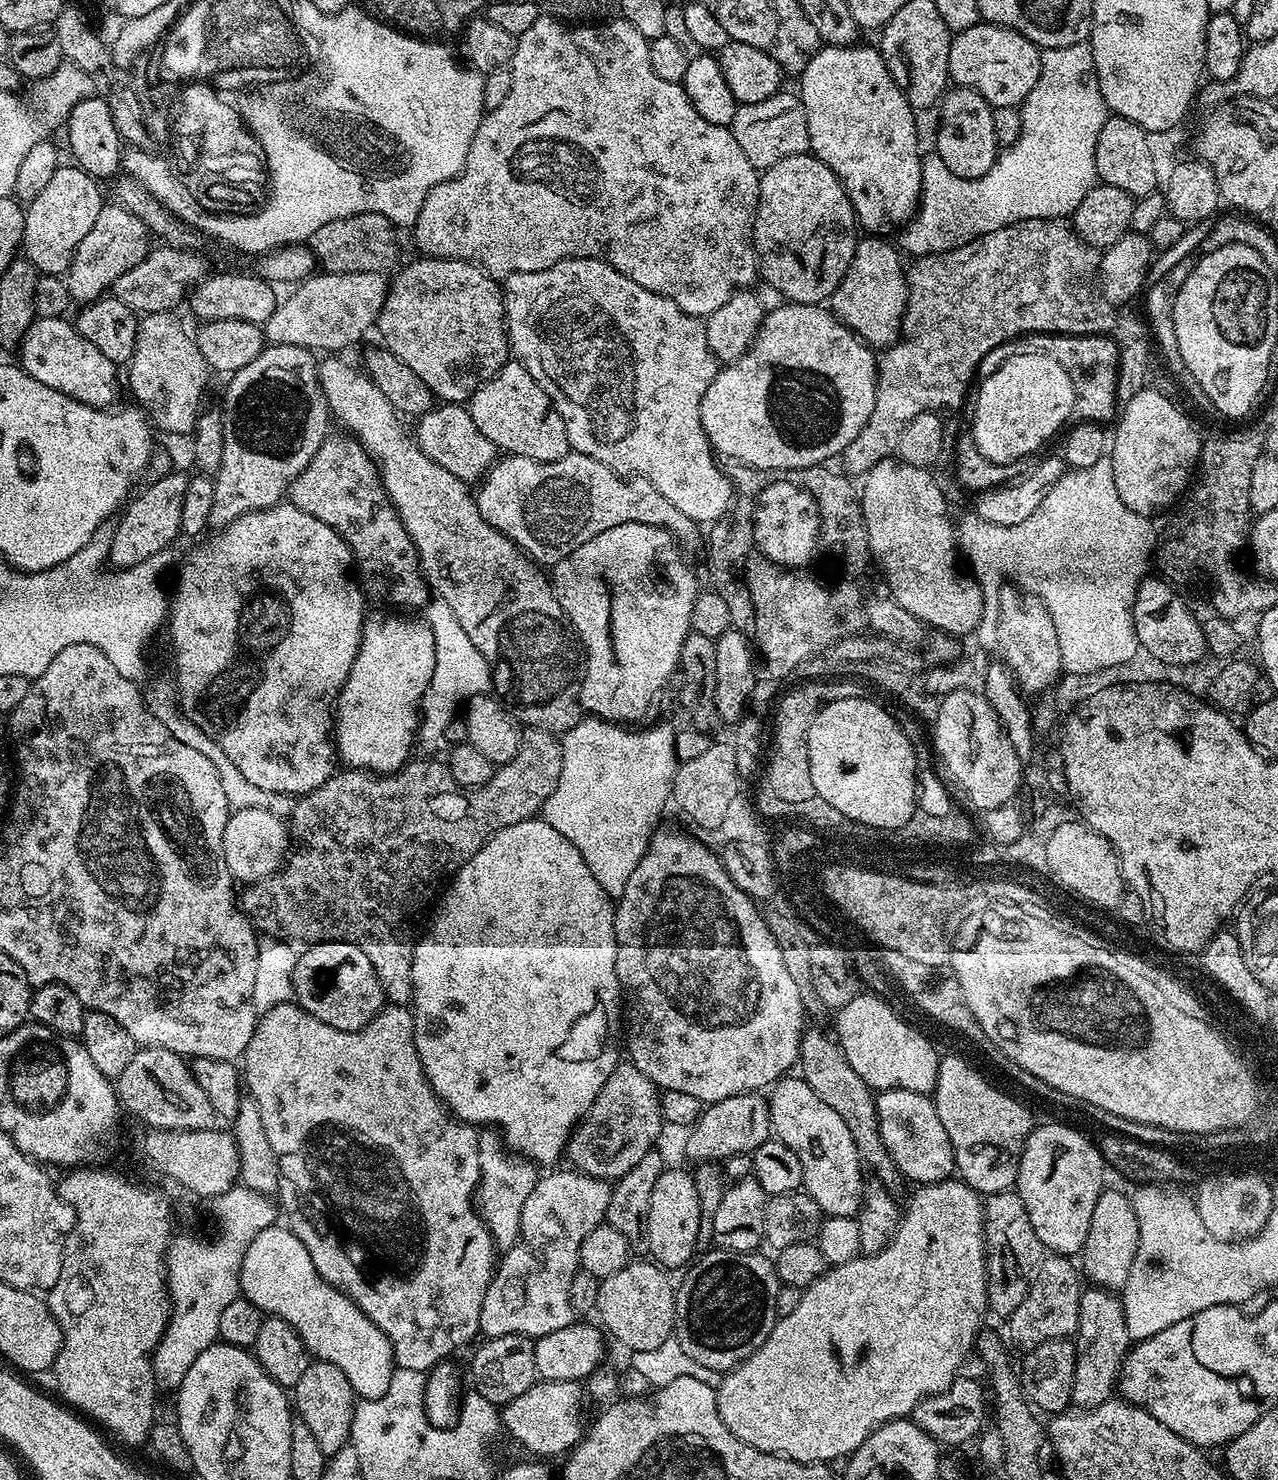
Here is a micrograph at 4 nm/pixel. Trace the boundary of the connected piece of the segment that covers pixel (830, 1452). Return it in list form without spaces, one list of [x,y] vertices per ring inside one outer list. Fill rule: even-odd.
[[[959,1178],[940,1180],[937,1184],[925,1184],[915,1189],[908,1208],[903,1209],[900,1218],[900,1229],[888,1243],[886,1250],[877,1256],[861,1254],[857,1260],[846,1264],[829,1267],[824,1275],[808,1288],[803,1289],[800,1301],[791,1314],[779,1317],[775,1329],[768,1335],[766,1342],[750,1354],[742,1363],[727,1373],[726,1378],[716,1388],[716,1405],[722,1422],[738,1438],[763,1452],[775,1456],[787,1456],[789,1460],[797,1460],[803,1464],[819,1464],[828,1462],[838,1454],[851,1454],[874,1431],[888,1420],[911,1417],[915,1408],[927,1396],[946,1390],[958,1379],[960,1367],[964,1364],[968,1352],[973,1351],[976,1337],[982,1331],[984,1316],[988,1312],[988,1275],[984,1261],[984,1206],[981,1197],[971,1186]]]

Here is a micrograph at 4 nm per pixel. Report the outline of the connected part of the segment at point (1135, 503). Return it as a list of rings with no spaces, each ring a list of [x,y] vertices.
[[[1145,388],[1134,398],[1125,401],[1117,422],[1118,426],[1116,432],[1114,428],[1110,444],[1110,459],[1119,497],[1126,506],[1130,506],[1130,510],[1140,516],[1149,517],[1162,508],[1169,509],[1189,487],[1193,470],[1199,463],[1202,435],[1200,436],[1188,415],[1168,397],[1151,388]]]

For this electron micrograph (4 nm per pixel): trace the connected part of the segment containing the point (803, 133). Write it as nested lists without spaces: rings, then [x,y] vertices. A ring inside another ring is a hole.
[[[781,90],[762,102],[739,105],[730,127],[734,142],[738,142],[742,154],[746,154],[758,170],[774,166],[774,162],[782,162],[782,158],[802,156],[809,151],[810,130],[806,126],[804,104],[799,95],[792,93],[791,96],[787,90]]]

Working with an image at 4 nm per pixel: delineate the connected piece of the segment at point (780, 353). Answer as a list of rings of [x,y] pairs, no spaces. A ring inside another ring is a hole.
[[[785,302],[780,307],[767,313],[760,323],[756,337],[752,339],[752,345],[747,348],[736,360],[725,363],[717,371],[714,382],[706,390],[702,398],[702,426],[708,440],[712,443],[713,449],[721,457],[733,456],[733,461],[741,464],[749,464],[751,468],[767,470],[767,468],[815,468],[828,462],[831,456],[839,457],[862,434],[862,426],[870,418],[876,401],[876,374],[878,371],[878,356],[869,345],[865,344],[856,333],[851,332],[845,324],[836,316],[835,312],[824,306],[814,304],[794,304]]]

